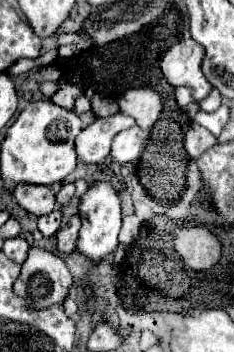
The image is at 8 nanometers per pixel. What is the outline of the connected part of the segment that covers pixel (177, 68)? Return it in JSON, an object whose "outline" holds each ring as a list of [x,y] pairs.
{"outline":[[[181,38],[175,46],[171,46],[163,60],[161,72],[171,86],[185,86],[193,92],[195,100],[203,100],[211,92],[211,84],[203,76],[201,64],[205,58],[203,46],[199,46],[193,38]]]}

